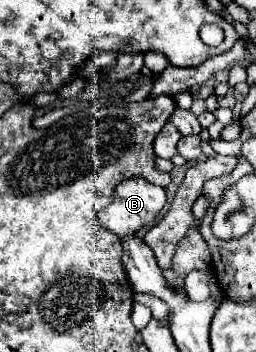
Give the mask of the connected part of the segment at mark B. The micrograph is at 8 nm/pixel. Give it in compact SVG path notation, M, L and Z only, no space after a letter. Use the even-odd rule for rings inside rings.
M134 176L134 178L128 178L128 180L122 180L116 190L114 190L114 196L112 196L112 202L108 208L100 210L100 222L110 230L114 232L116 236L126 236L126 234L136 234L142 226L150 224L158 212L162 210L162 206L166 204L166 192L162 186L154 186L152 182L144 180L142 176Z

